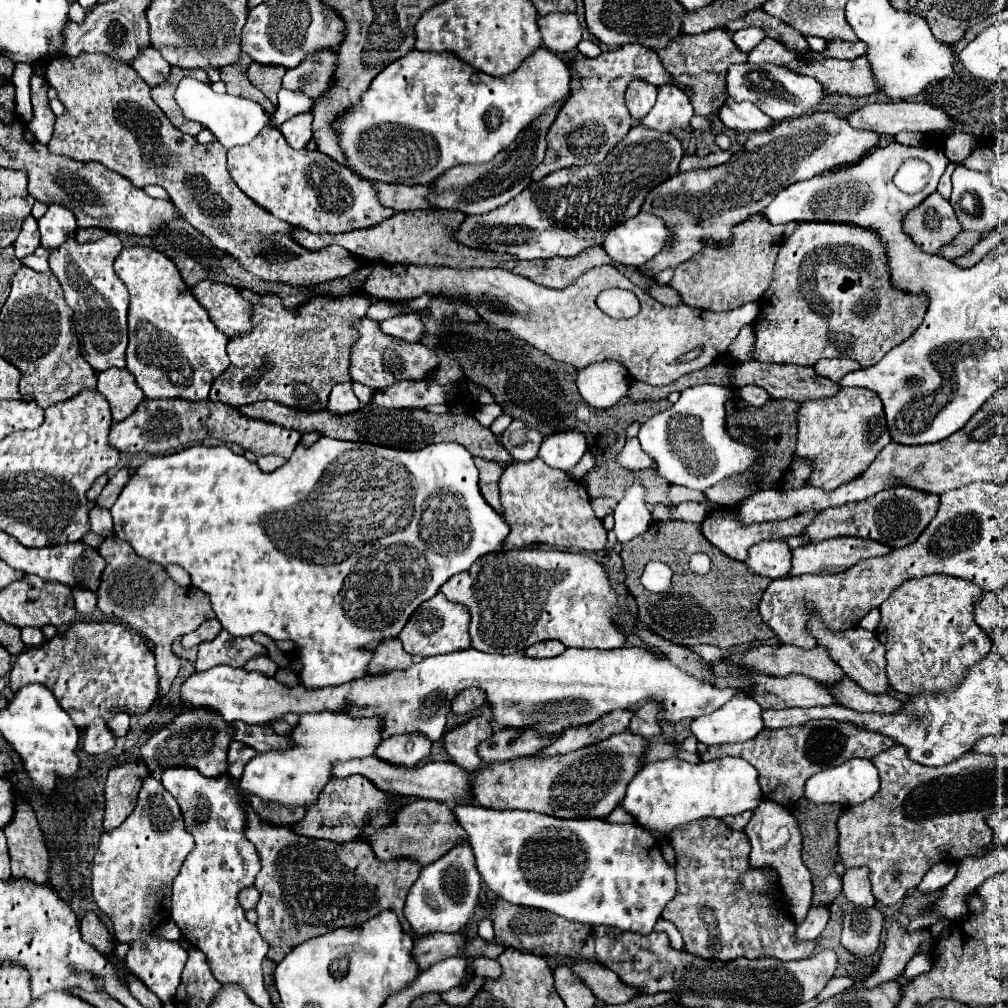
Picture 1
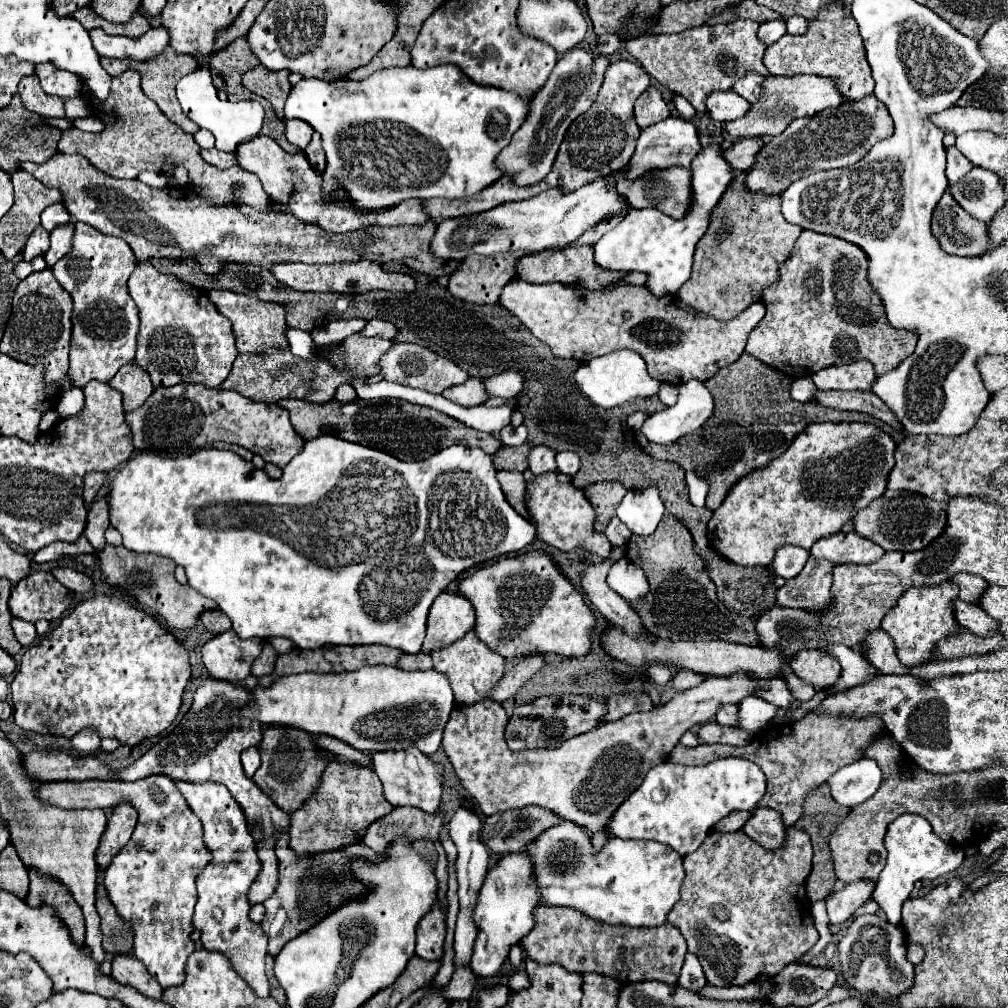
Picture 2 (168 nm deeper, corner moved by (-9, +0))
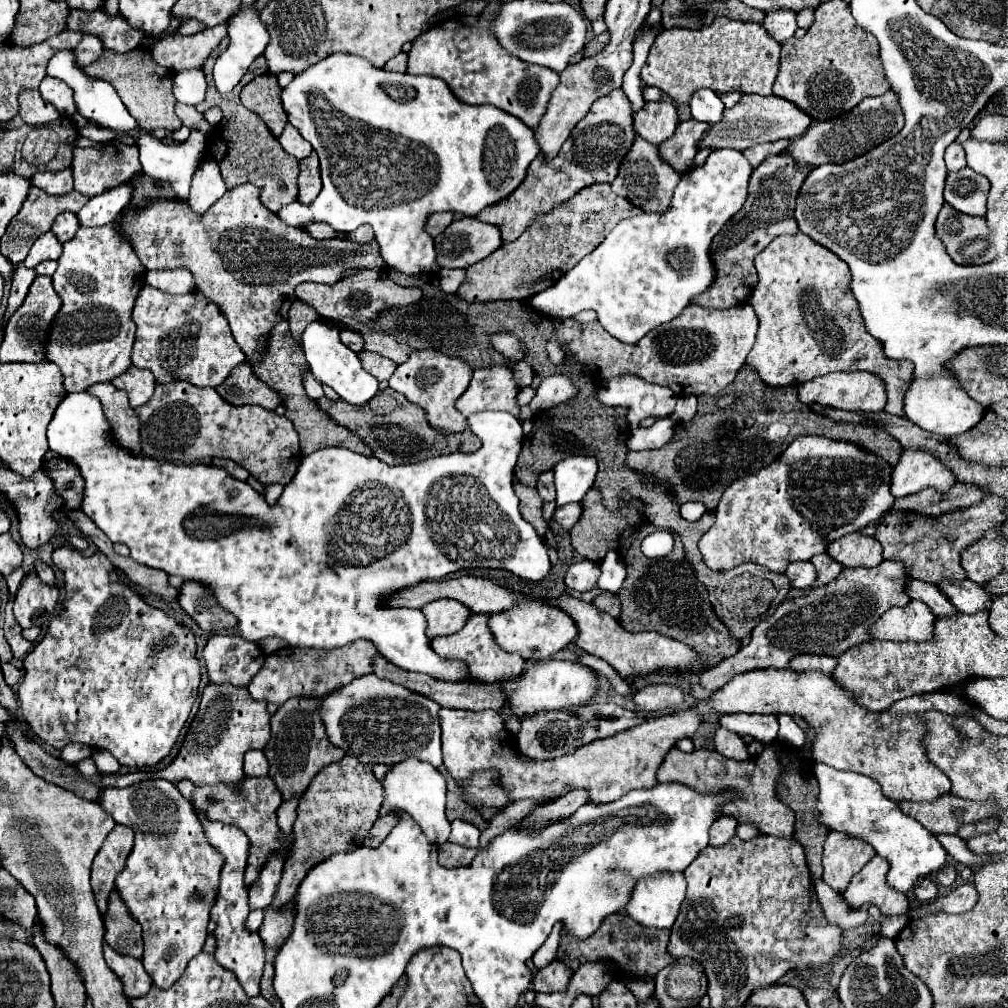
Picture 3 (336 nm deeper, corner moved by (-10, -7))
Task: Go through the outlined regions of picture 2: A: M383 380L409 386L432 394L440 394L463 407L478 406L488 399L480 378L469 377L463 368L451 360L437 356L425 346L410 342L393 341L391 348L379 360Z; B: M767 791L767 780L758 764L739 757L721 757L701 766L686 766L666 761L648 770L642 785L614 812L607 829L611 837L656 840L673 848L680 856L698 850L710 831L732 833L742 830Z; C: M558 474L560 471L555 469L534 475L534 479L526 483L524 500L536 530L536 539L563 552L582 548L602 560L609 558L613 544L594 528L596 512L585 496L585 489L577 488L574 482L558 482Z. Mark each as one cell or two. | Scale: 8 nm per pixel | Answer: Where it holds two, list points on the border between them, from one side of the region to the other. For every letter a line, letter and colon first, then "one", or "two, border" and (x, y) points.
A: two, border (469, 377), (462, 383), (447, 387), (440, 394)
B: two, border (750, 811), (732, 811), (723, 817), (713, 828)
C: one

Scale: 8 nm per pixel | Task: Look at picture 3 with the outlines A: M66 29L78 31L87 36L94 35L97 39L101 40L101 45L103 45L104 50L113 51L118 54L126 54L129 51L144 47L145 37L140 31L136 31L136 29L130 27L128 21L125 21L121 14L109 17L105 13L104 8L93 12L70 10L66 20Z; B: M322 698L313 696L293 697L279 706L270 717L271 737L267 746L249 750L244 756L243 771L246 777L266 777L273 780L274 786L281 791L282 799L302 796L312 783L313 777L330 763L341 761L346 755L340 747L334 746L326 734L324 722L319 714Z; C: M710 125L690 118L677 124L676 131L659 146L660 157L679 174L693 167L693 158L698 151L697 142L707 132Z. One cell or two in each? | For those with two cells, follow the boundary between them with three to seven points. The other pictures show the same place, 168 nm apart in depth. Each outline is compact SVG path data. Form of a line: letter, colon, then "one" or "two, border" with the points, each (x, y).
A: one
B: two, border (260, 749), (268, 761), (268, 775)
C: one

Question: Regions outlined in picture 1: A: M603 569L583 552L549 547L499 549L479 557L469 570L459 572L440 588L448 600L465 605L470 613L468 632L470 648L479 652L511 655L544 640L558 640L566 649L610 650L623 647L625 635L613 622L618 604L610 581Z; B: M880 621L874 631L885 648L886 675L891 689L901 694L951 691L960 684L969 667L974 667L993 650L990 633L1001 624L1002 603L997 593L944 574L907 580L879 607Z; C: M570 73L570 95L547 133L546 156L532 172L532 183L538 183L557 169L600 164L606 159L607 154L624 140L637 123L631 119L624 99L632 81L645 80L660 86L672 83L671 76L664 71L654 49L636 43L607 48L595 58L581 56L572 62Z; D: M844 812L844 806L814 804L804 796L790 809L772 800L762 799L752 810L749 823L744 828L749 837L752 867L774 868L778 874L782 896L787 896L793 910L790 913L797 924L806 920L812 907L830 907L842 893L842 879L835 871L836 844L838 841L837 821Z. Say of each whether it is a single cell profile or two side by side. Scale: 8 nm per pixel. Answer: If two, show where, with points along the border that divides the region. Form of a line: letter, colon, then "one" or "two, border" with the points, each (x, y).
A: one
B: two, border (982, 589), (979, 597), (973, 603), (972, 613), (974, 621), (989, 635)
C: one
D: two, border (790, 809), (789, 812), (796, 820), (801, 835), (800, 856), (811, 876), (812, 906)

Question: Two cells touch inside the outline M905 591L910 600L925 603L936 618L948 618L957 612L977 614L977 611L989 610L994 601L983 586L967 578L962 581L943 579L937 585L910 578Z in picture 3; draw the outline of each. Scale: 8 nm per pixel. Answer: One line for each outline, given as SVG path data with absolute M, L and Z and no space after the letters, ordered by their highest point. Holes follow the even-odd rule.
M910 578L906 582L905 591L910 600L915 599L925 603L936 615L936 618L948 618L948 615L957 613L956 607L949 599L946 599L938 587L925 580Z
M967 578L962 581L943 579L936 587L961 613L977 614L977 611L989 610L994 601L983 586Z

